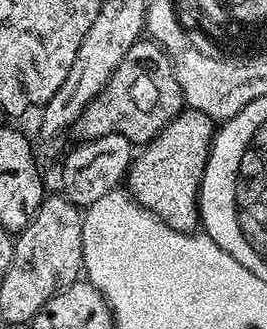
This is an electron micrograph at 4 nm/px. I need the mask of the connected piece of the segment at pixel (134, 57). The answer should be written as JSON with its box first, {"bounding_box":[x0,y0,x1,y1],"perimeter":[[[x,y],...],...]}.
{"bounding_box":[72,37,185,145],"perimeter":[[[145,37],[131,45],[110,79],[96,97],[79,113],[72,125],[74,140],[122,135],[134,145],[144,145],[162,131],[185,107],[185,98],[175,77],[173,62],[158,43]]]}

